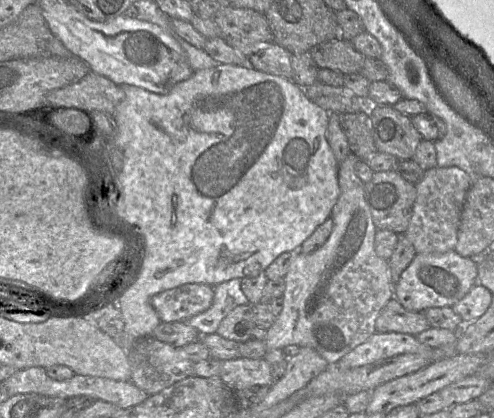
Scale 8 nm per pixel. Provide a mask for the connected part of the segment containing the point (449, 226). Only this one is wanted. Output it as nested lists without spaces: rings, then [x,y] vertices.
[[[434,167],[415,185],[416,199],[409,225],[403,234],[416,254],[445,253],[455,249],[460,216],[473,177],[457,167]]]

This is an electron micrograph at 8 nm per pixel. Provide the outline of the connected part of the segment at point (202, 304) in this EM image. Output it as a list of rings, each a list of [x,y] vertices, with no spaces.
[[[188,283],[155,294],[150,302],[162,322],[184,322],[207,310],[213,298],[213,286]]]

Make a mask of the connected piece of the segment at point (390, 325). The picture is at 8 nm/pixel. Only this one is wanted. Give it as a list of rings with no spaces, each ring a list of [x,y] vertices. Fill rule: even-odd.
[[[395,298],[388,301],[375,322],[379,333],[396,332],[416,336],[430,328],[423,312],[405,309]]]

